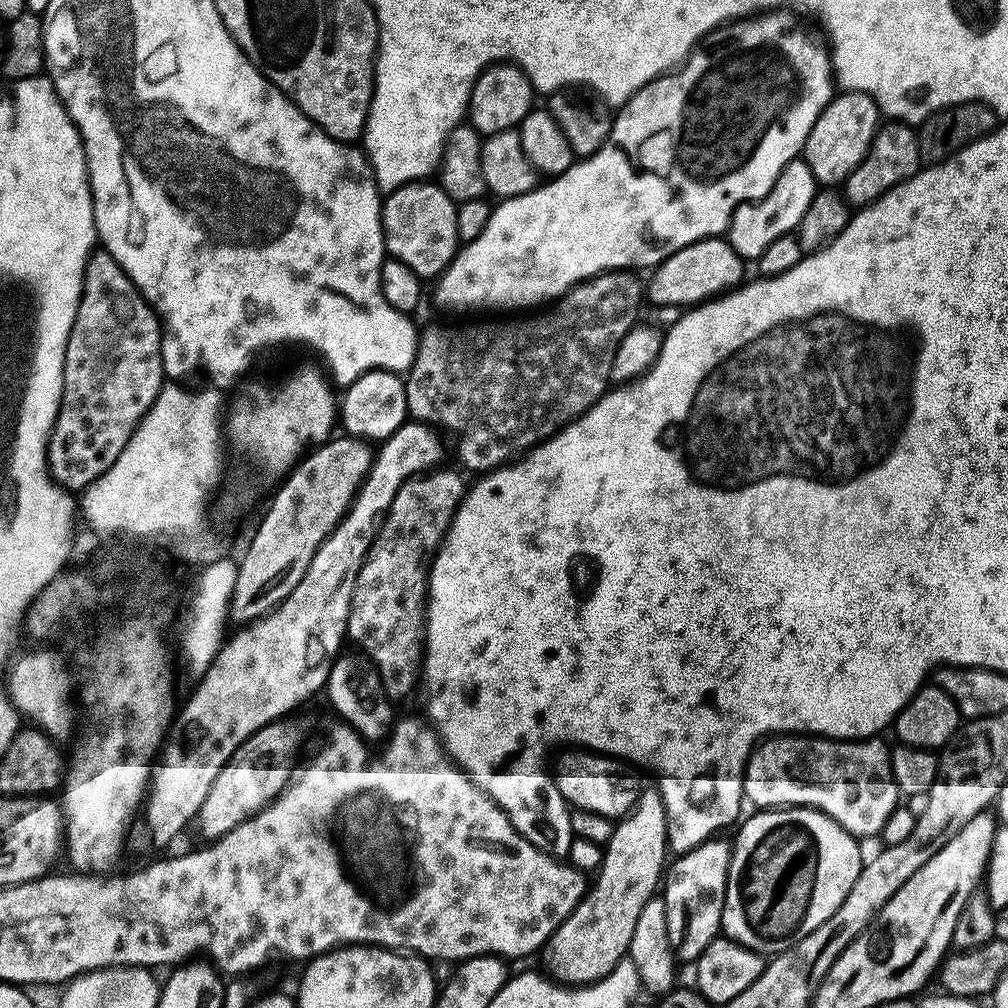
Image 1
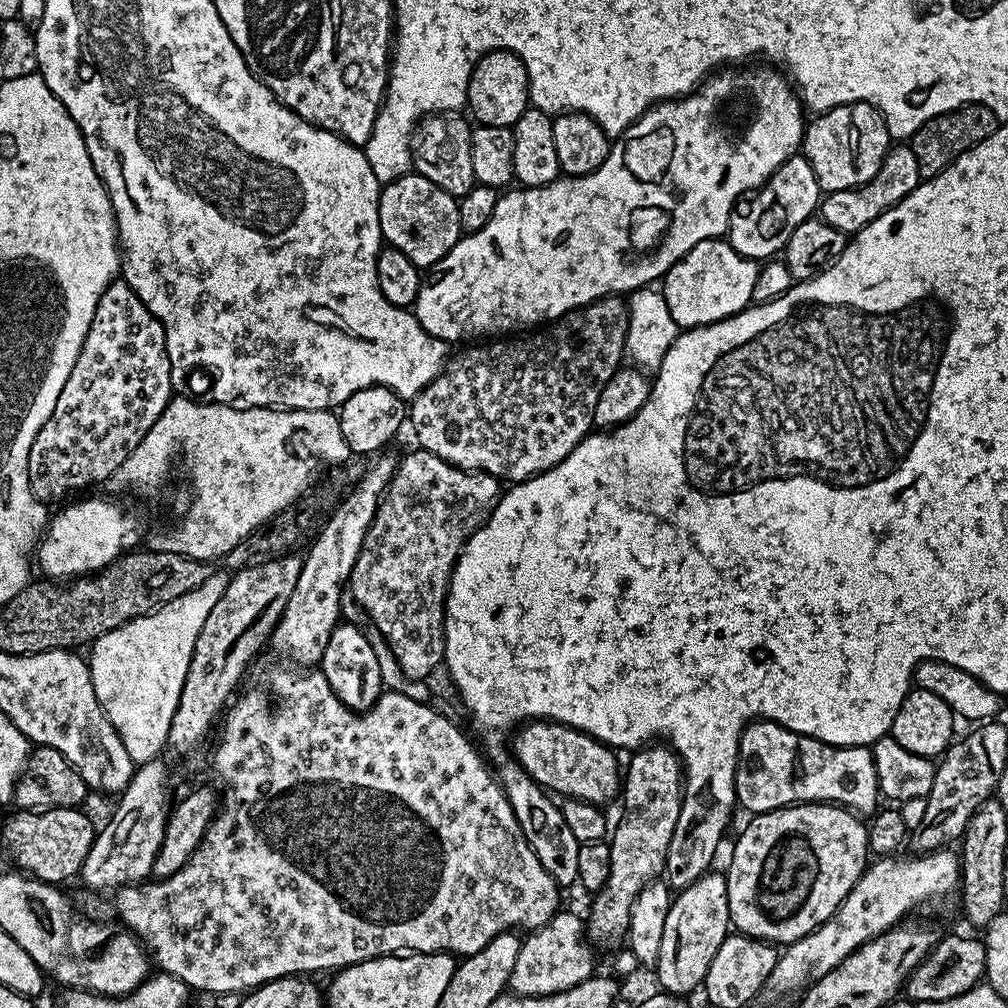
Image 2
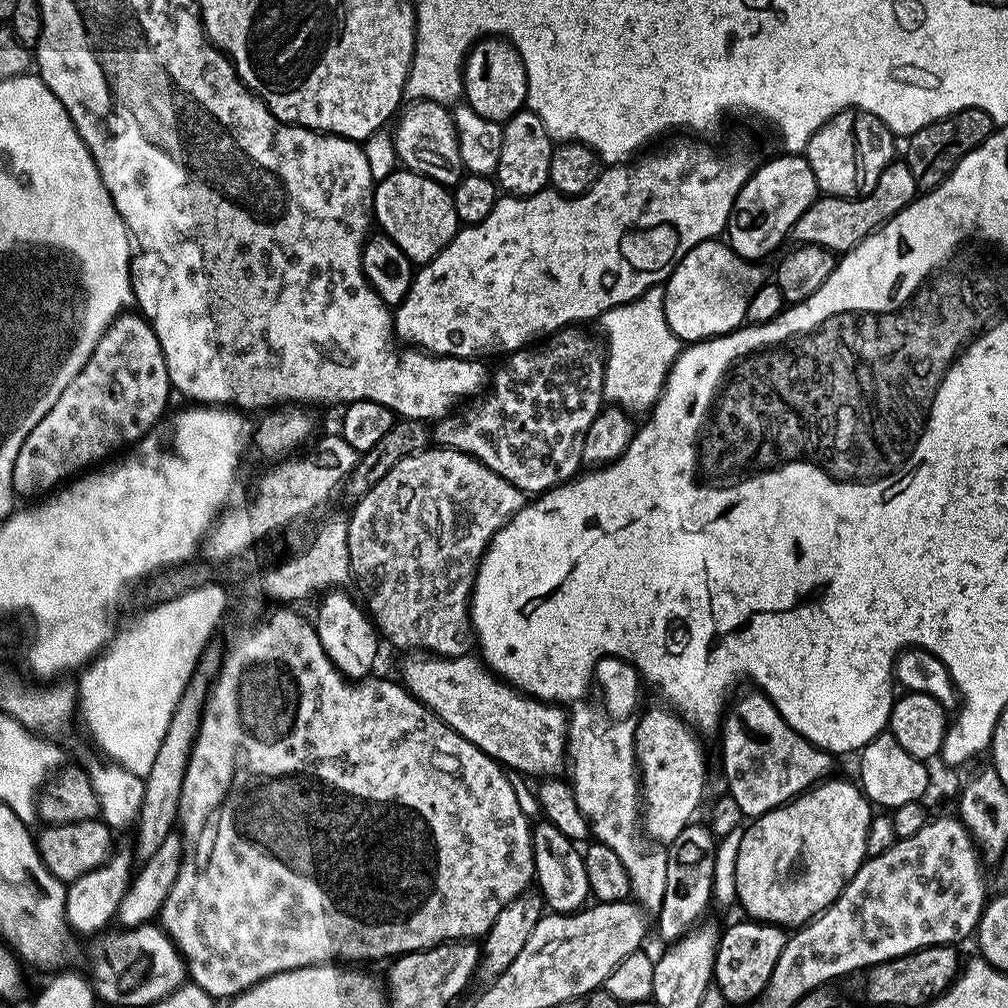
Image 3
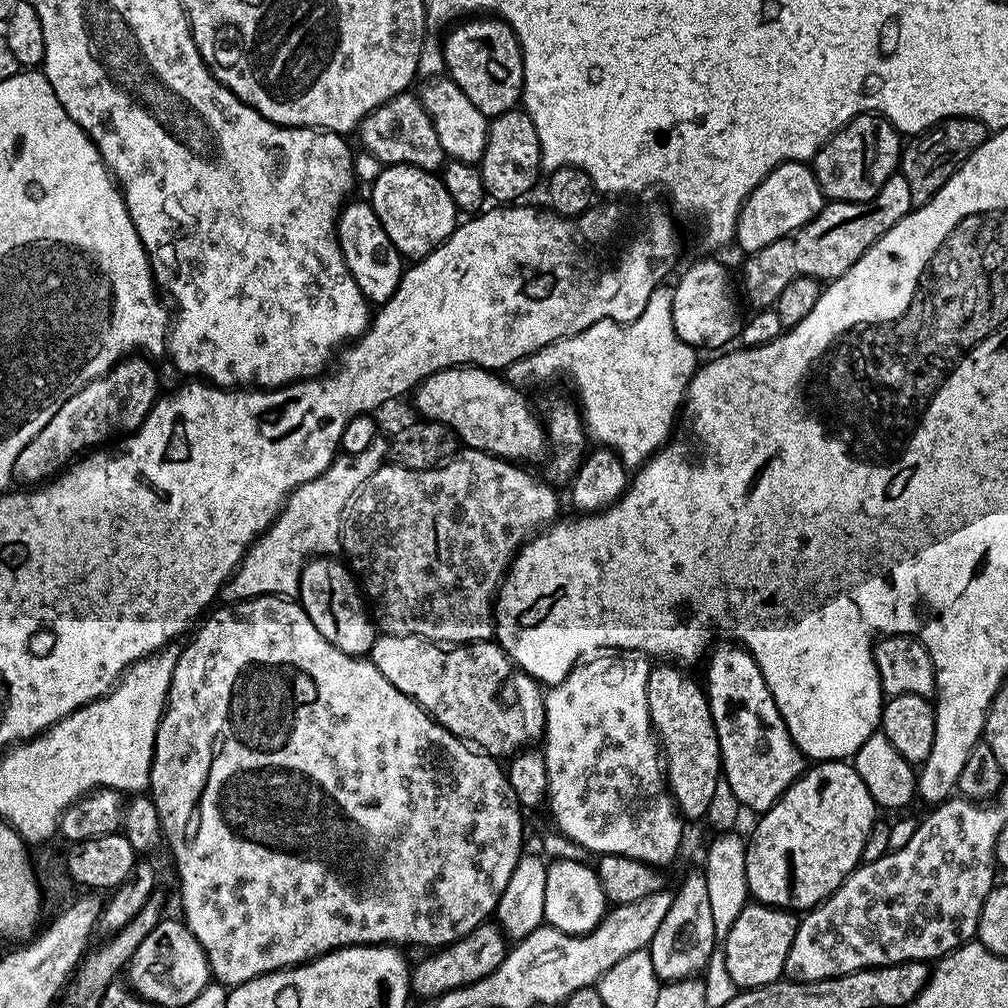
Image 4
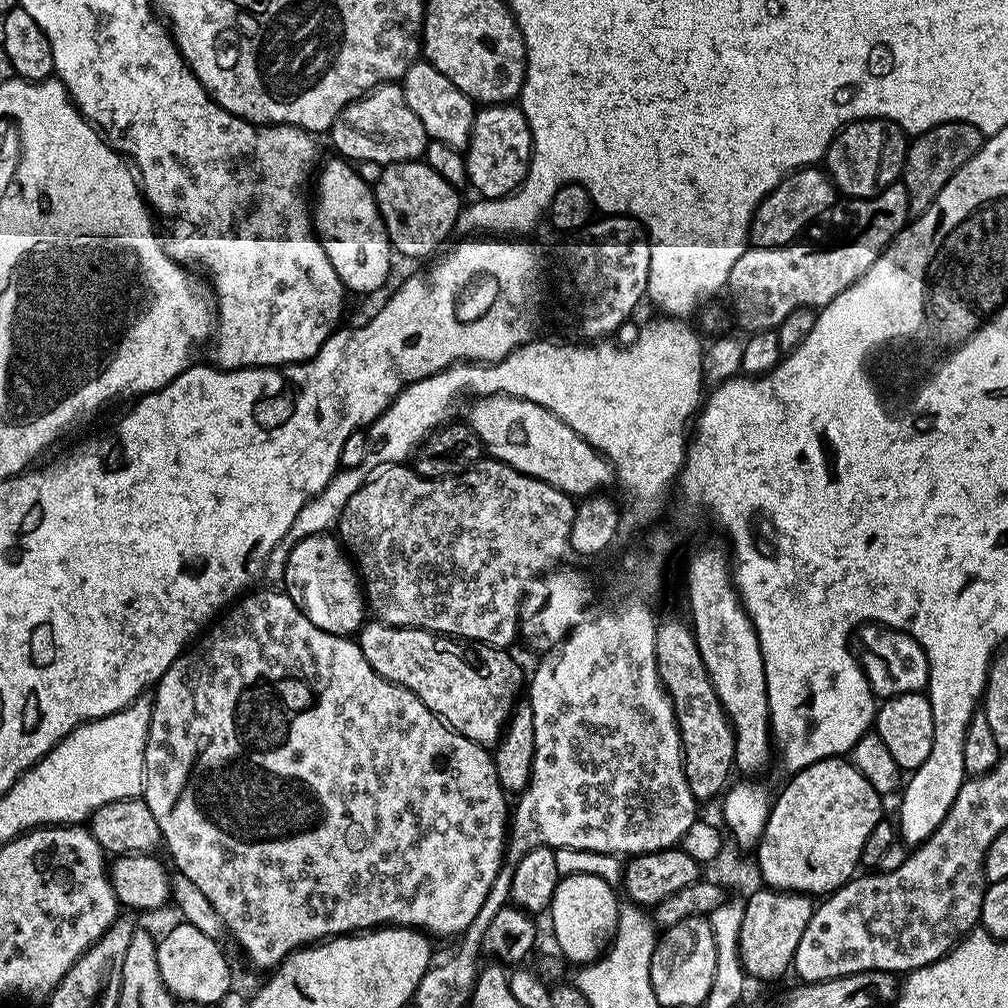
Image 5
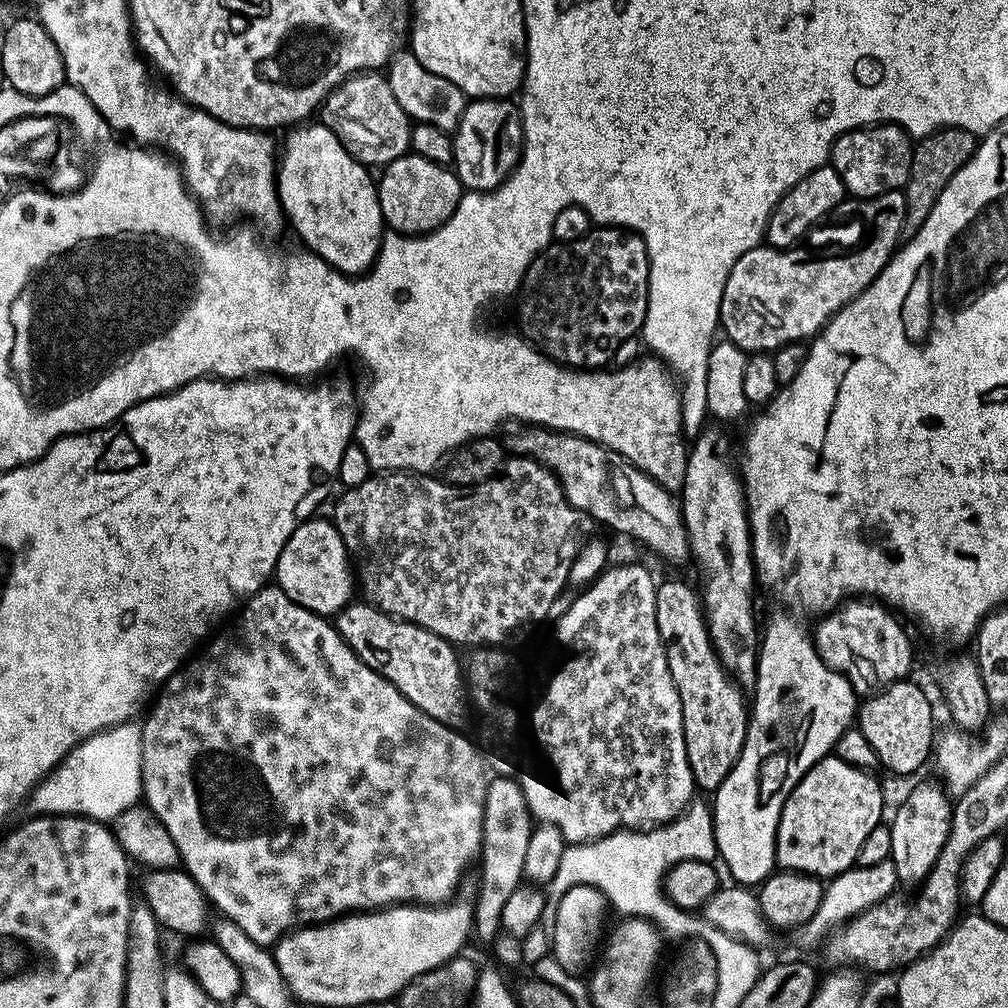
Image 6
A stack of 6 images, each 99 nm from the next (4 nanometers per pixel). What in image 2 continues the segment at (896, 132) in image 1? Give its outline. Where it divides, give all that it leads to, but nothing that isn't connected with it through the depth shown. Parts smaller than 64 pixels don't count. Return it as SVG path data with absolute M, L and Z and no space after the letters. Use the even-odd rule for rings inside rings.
M889 147L878 174L874 174L874 178L870 178L870 182L866 182L860 188L829 192L821 199L818 205L819 219L825 220L830 226L834 226L834 230L845 234L861 232L866 225L874 222L874 218L878 218L898 202L902 202L902 198L906 198L906 194L910 194L920 185L921 179L918 158L914 158L912 147Z

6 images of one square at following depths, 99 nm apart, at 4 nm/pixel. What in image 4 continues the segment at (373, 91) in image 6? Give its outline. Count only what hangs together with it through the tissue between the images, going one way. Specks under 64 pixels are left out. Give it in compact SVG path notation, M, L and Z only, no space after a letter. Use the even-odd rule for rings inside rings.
M401 94L378 106L358 129L360 148L380 160L381 165L409 164L423 172L435 173L445 163L442 142L434 130L432 115L424 108L419 95ZM413 95L413 96L412 96ZM437 167L437 168L436 168Z

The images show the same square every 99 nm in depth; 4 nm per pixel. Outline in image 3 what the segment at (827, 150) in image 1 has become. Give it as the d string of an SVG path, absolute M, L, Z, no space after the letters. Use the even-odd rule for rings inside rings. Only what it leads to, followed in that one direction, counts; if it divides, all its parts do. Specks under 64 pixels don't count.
M849 110L830 118L812 135L806 149L806 159L810 170L814 170L817 189L823 195L841 196L844 200L868 196L882 170L894 159L892 140L894 133L869 112Z

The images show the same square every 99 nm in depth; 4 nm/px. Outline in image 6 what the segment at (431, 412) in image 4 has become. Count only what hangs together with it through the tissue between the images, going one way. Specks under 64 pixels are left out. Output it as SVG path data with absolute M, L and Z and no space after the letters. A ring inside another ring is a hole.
M524 426L521 432L512 432L508 437L503 437L502 443L512 456L529 456L539 464L544 464L556 473L558 482L564 491L564 497L571 502L576 511L585 517L597 520L624 536L633 536L640 544L645 544L652 552L657 552L664 560L676 564L679 560L688 560L688 531L684 525L684 513L681 512L677 497L668 492L652 480L643 470L638 469L626 457L620 456L614 450L605 448L586 437L575 436L572 432L557 432L539 426Z

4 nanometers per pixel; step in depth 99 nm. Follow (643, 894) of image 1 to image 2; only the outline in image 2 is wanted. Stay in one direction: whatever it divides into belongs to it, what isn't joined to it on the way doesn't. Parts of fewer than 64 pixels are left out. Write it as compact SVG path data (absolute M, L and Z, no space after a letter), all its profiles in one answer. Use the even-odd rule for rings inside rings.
M644 746L633 751L632 756L626 760L626 767L622 772L622 800L628 809L620 816L620 821L615 821L610 832L610 874L606 878L606 886L591 897L592 909L586 915L586 928L591 939L604 944L608 939L623 941L628 934L630 922L630 910L638 898L638 894L647 884L653 883L656 876L665 871L664 863L670 850L670 838L674 834L674 826L678 826L678 814L682 799L682 765L679 756L671 747L652 748Z

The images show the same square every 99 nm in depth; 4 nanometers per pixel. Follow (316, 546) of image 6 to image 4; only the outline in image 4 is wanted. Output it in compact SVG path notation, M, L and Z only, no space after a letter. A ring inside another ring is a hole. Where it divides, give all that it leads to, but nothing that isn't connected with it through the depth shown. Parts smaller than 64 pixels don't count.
M313 558L301 570L298 603L304 607L314 630L338 646L347 656L367 657L371 653L378 635L378 629L370 615L369 605L362 595L357 577L350 571L347 563L339 564L336 558Z

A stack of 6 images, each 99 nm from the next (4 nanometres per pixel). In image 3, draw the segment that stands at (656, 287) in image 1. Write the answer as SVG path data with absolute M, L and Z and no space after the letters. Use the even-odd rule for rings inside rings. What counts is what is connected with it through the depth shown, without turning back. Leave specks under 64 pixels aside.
M719 239L707 240L694 246L694 250L687 252L677 262L663 285L665 316L670 330L681 342L713 340L716 336L725 336L727 332L736 331L745 323L744 315L748 309L750 298L766 283L766 276L760 267L759 263L744 259L732 251L727 243L721 242Z

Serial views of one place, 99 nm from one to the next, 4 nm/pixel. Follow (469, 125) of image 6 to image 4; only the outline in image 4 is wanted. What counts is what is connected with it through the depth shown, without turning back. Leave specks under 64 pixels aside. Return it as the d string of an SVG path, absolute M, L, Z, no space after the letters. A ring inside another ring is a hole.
M513 110L511 112L504 112L500 116L491 117L490 123L488 126L488 137L486 138L486 150L482 154L482 158L480 159L478 167L480 169L480 177L482 178L482 182L484 183L485 193L487 193L487 195L489 197L491 197L491 199L492 199L492 196L494 199L496 199L493 201L496 201L496 202L516 202L516 201L519 201L519 200L516 200L519 198L519 196L526 195L527 192L530 191L531 188L535 186L536 179L539 178L540 172L541 172L541 176L542 176L542 165L540 162L540 143L538 142L538 130L534 130L534 122L531 120L530 117L528 117L527 111Z

